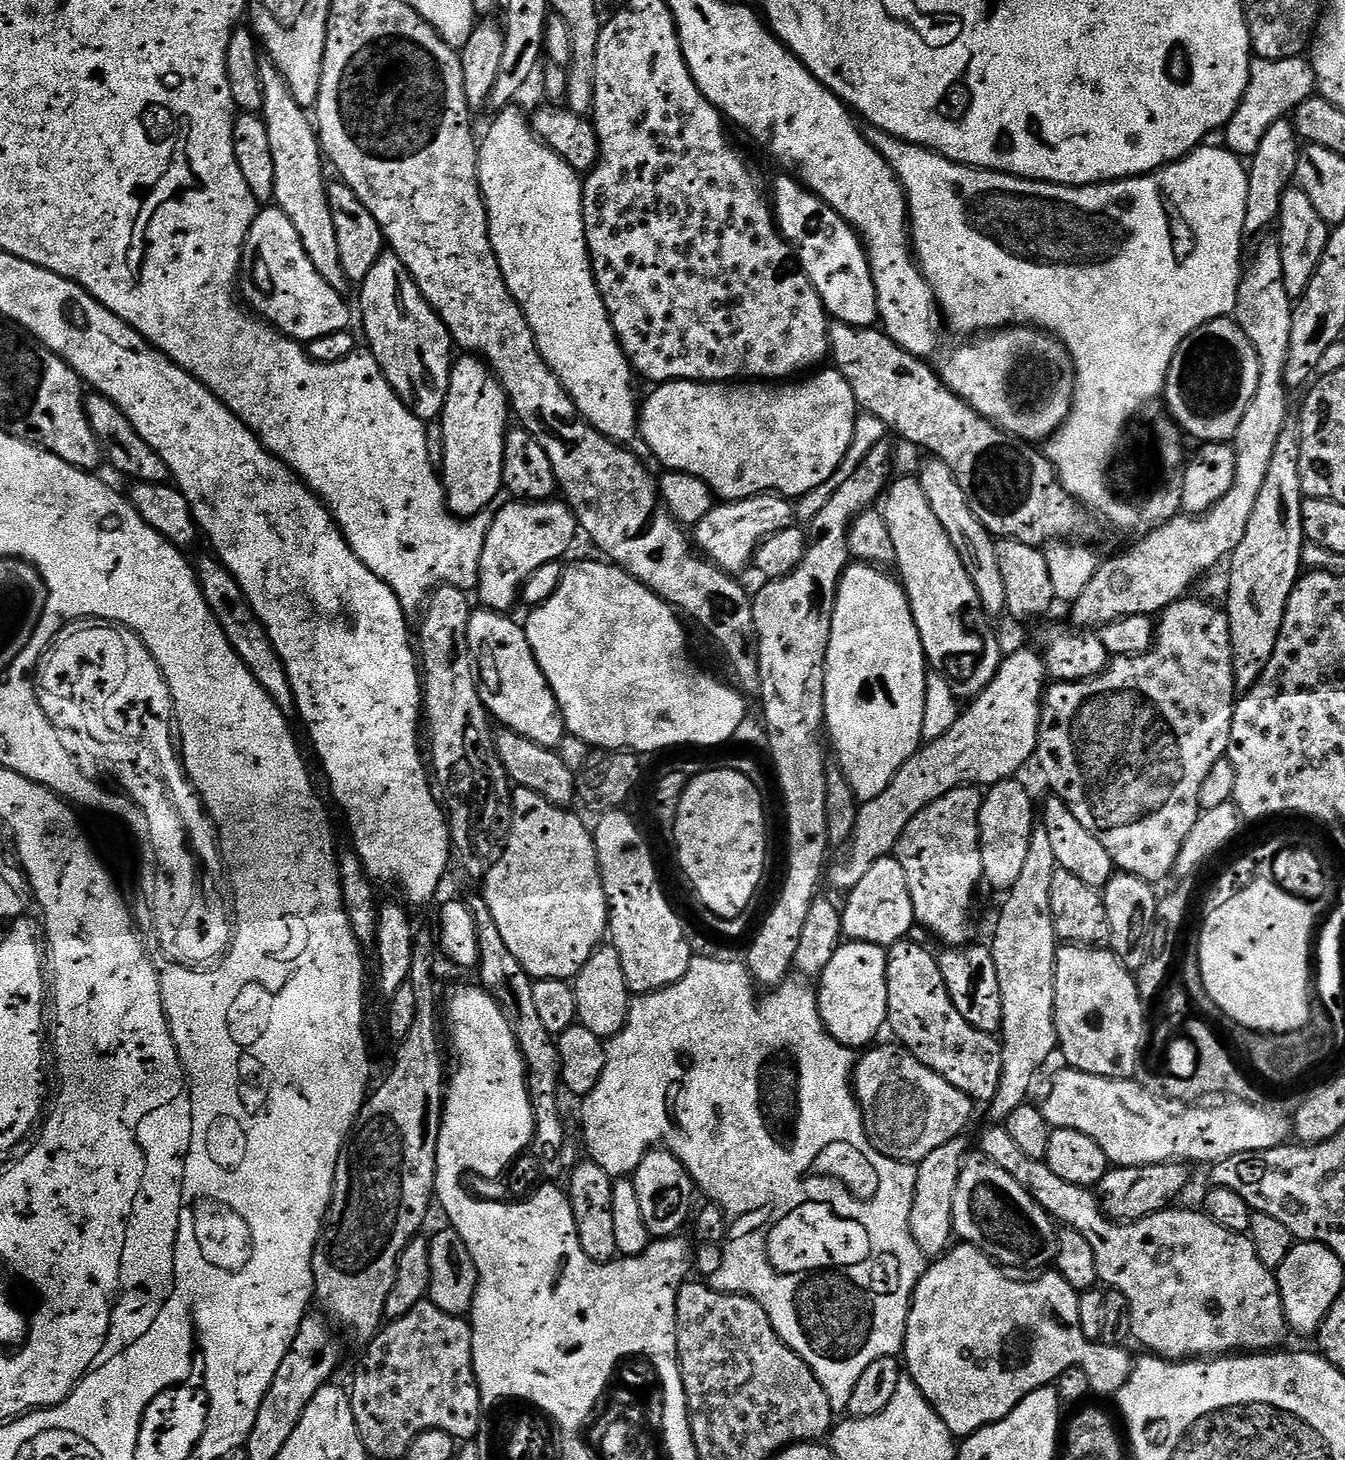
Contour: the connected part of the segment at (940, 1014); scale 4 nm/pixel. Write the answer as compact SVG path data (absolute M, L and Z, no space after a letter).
M901 942L899 944L893 944L890 948L890 959L888 962L888 1015L890 1017L890 1032L892 1032L897 1041L903 1047L907 1048L912 1055L918 1058L918 1062L922 1062L930 1070L934 1070L942 1078L946 1078L946 1082L950 1082L950 1086L954 1086L959 1090L959 1092L965 1092L967 1096L972 1097L973 1101L980 1102L990 1102L996 1096L996 1091L1000 1085L1000 1079L1002 1078L1002 1054L1004 1049L1002 1047L1001 1041L997 1039L993 1033L983 1032L978 1030L974 1026L970 1026L970 1022L966 1022L966 1018L962 1018L962 1014L958 1014L958 1010L954 1006L954 1002L950 998L948 993L948 987L942 976L942 970L940 969L939 959L935 955L931 956L927 952L928 949L923 943L911 943L911 942Z

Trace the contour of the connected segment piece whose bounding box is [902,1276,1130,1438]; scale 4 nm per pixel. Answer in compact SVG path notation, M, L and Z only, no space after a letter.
M944 1276L944 1280L980 1280L980 1284L976 1284L976 1288L984 1288L984 1292L976 1292L976 1288L972 1288L972 1284L968 1284L968 1288L964 1288L964 1284L956 1284L956 1292L952 1292L952 1288L948 1288L948 1284L944 1284L944 1288L932 1288L932 1292L924 1292L924 1300L920 1300L920 1296L913 1294L912 1308L908 1311L908 1334L904 1338L902 1356L906 1361L907 1375L912 1377L919 1390L941 1416L942 1421L946 1422L946 1426L956 1438L973 1436L988 1424L1006 1418L1020 1405L1022 1398L1026 1398L1026 1394L1030 1394L1039 1388L1055 1385L1060 1376L1072 1368L1081 1368L1089 1376L1089 1386L1095 1395L1115 1397L1120 1393L1125 1382L1128 1381L1130 1360L1128 1364L1127 1347L1088 1340L1086 1334L1082 1334L1082 1322L1078 1312L1020 1312L1020 1308L1032 1308L1032 1304L1036 1304L1036 1300L1028 1300L1028 1296L1032 1296L1032 1292L1028 1292L1028 1288L1016 1288L1016 1296L1004 1296L1004 1292L1000 1292L1000 1284L996 1284L996 1296L992 1296L992 1284L988 1284L988 1276Z

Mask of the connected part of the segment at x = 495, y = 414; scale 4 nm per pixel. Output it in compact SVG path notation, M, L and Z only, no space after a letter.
M464 354L453 363L452 373L450 374L450 386L446 394L446 406L444 407L442 415L439 417L438 423L442 426L444 431L444 458L442 461L442 483L444 485L444 495L448 498L448 508L452 511L454 516L467 518L470 516L477 516L480 512L491 509L497 503L496 495L502 492L504 488L504 437L510 431L510 423L508 424L508 416L510 420L510 405L508 403L508 396L504 393L504 387L500 385L499 380L492 375L492 369L484 363L483 360L477 358L472 354Z

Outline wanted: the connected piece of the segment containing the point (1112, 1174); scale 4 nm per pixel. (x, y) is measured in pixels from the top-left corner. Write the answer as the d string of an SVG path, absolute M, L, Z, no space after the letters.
M1167 1160L1161 1164L1140 1164L1137 1168L1109 1167L1098 1186L1100 1207L1113 1220L1127 1222L1141 1220L1155 1212L1163 1212L1173 1203L1172 1200L1192 1180L1192 1172L1187 1163Z

